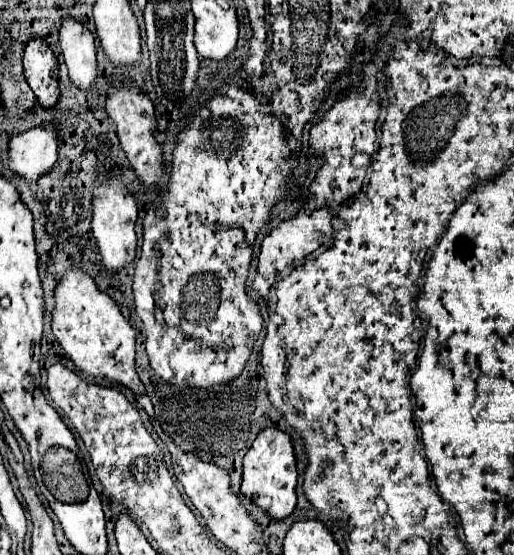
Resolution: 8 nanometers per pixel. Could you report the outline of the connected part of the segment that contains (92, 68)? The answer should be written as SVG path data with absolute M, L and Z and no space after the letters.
M63 18L59 38L71 82L81 90L93 88L97 78L97 50L93 34L75 18Z

